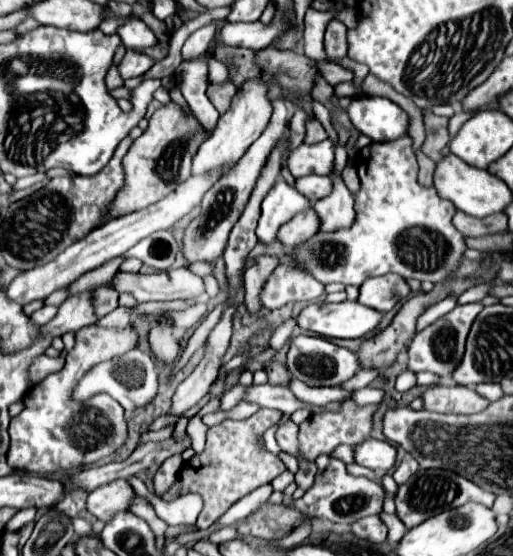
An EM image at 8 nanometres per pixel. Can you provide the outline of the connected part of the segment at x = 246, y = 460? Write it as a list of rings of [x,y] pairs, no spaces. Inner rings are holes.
[[[261,408],[253,416],[245,420],[223,420],[207,430],[207,446],[201,454],[195,454],[189,462],[185,462],[173,482],[173,486],[161,496],[161,500],[171,502],[179,496],[185,496],[189,492],[199,494],[203,498],[203,510],[197,518],[197,528],[207,530],[211,524],[215,524],[233,502],[243,498],[245,494],[253,492],[255,488],[263,484],[271,484],[273,478],[285,472],[285,464],[273,456],[267,450],[259,450],[255,446],[255,438],[261,436],[267,428],[275,426],[283,418],[277,410]]]

